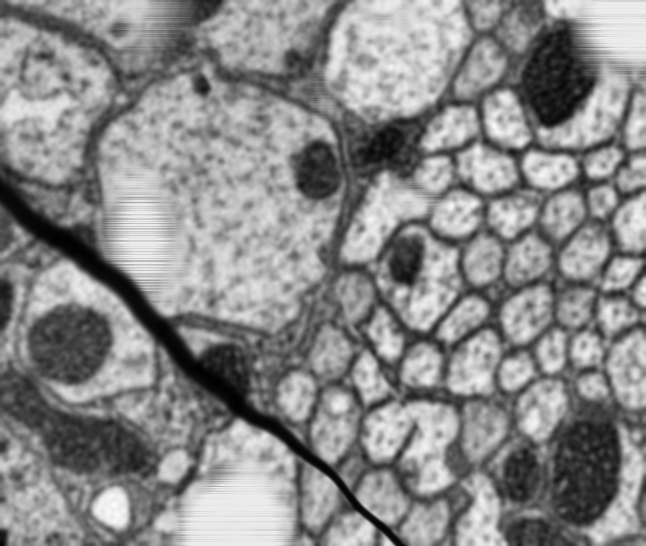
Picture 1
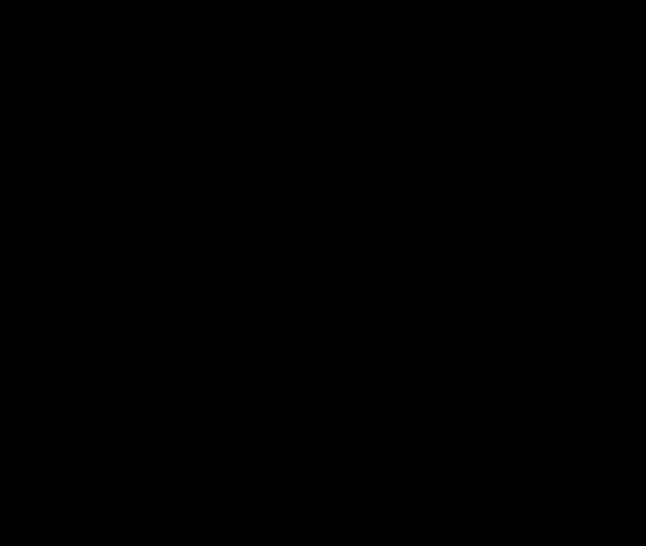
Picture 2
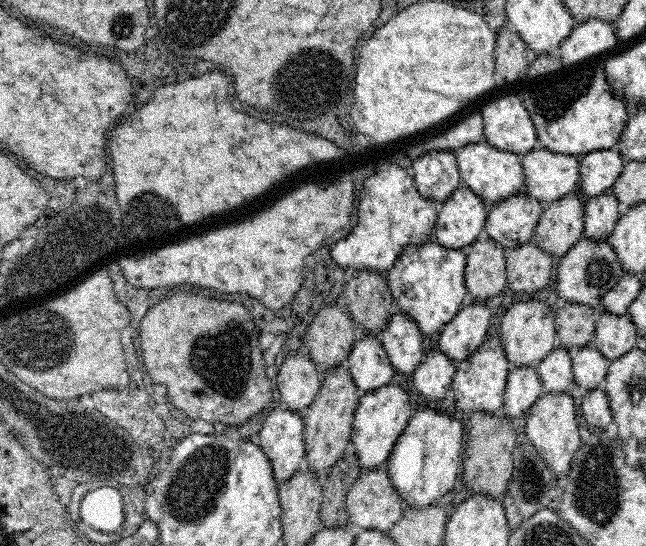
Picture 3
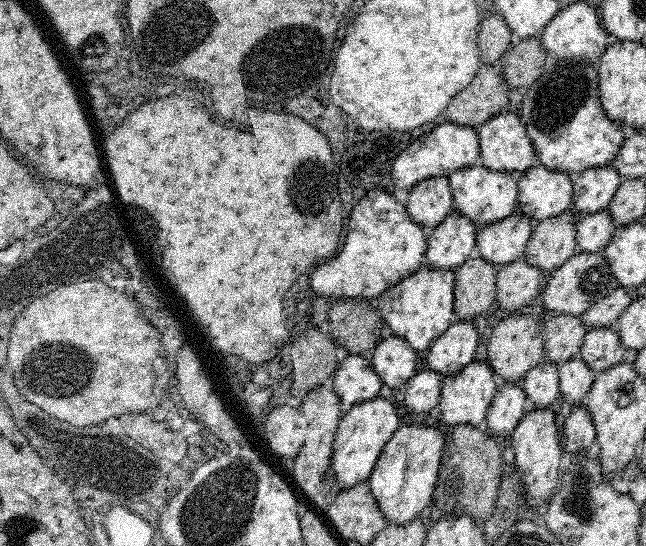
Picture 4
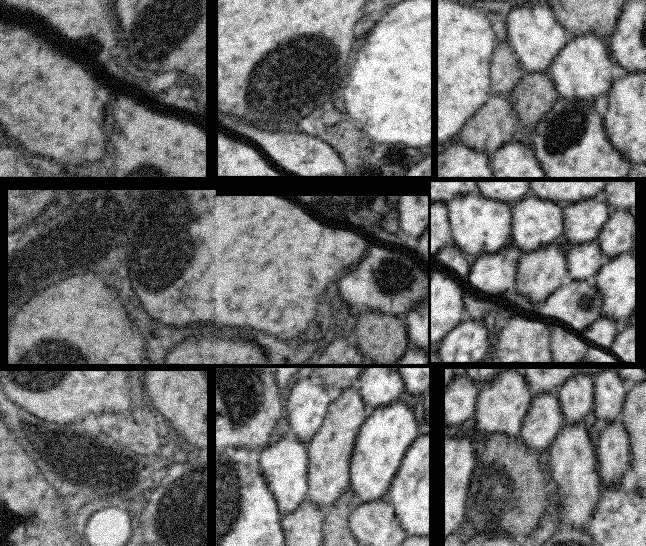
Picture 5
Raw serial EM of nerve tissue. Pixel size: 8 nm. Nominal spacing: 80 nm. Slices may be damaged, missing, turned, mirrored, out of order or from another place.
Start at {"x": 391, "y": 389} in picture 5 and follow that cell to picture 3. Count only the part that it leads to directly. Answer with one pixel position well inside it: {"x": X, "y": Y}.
{"x": 371, "y": 367}

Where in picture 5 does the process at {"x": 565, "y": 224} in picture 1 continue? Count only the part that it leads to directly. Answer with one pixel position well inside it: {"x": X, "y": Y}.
{"x": 541, "y": 273}

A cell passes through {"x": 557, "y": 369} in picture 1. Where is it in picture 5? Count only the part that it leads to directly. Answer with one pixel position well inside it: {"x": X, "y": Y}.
{"x": 576, "y": 398}

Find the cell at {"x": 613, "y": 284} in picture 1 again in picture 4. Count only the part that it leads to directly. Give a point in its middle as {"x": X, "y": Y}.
{"x": 604, "y": 314}

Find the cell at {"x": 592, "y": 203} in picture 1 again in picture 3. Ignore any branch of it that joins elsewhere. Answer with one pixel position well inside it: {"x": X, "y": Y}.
{"x": 601, "y": 214}

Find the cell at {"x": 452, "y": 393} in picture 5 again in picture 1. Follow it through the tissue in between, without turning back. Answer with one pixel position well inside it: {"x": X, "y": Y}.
{"x": 422, "y": 367}

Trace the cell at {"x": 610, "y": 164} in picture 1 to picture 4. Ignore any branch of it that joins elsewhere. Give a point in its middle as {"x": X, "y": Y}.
{"x": 594, "y": 190}

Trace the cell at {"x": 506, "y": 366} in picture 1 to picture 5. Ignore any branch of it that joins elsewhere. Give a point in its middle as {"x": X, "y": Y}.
{"x": 539, "y": 430}

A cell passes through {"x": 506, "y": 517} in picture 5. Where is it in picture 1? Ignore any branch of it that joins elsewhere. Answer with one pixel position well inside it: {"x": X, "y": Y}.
{"x": 485, "y": 425}

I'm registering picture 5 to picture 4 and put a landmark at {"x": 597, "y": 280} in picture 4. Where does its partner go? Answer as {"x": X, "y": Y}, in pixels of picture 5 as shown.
{"x": 591, "y": 298}

